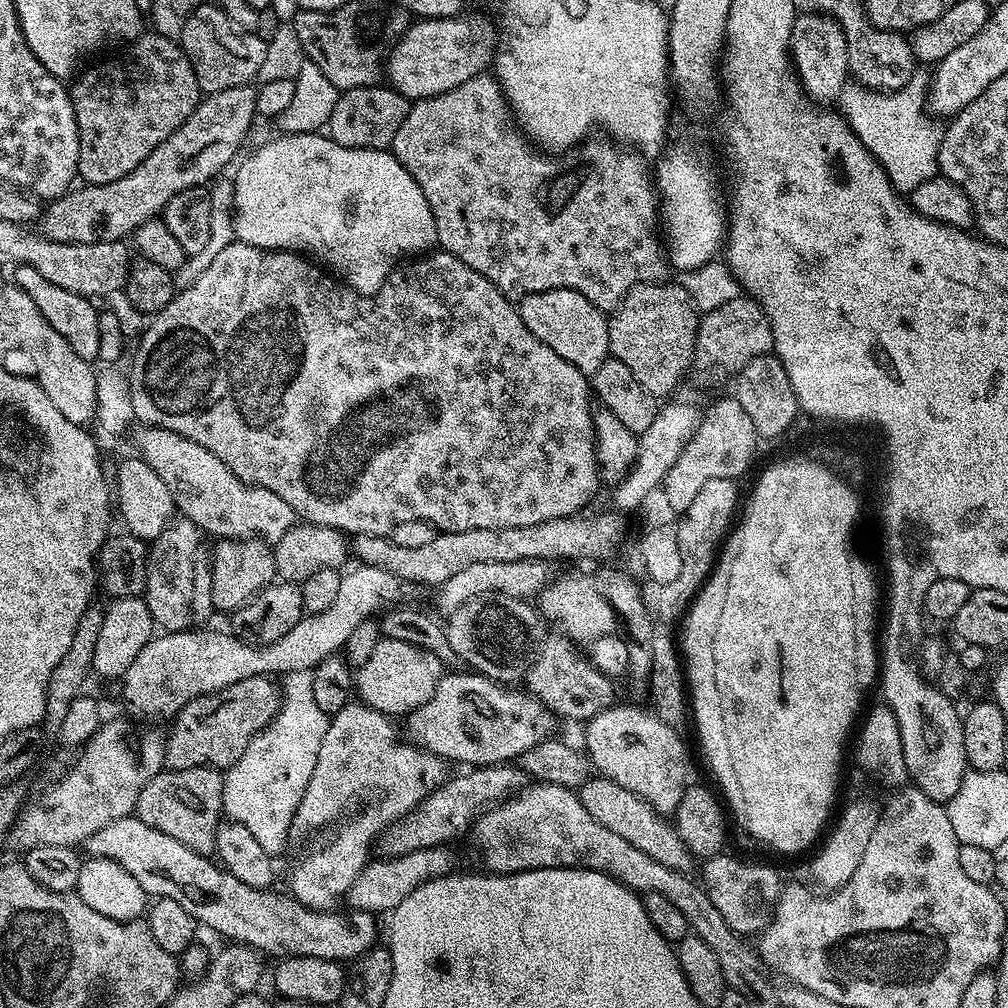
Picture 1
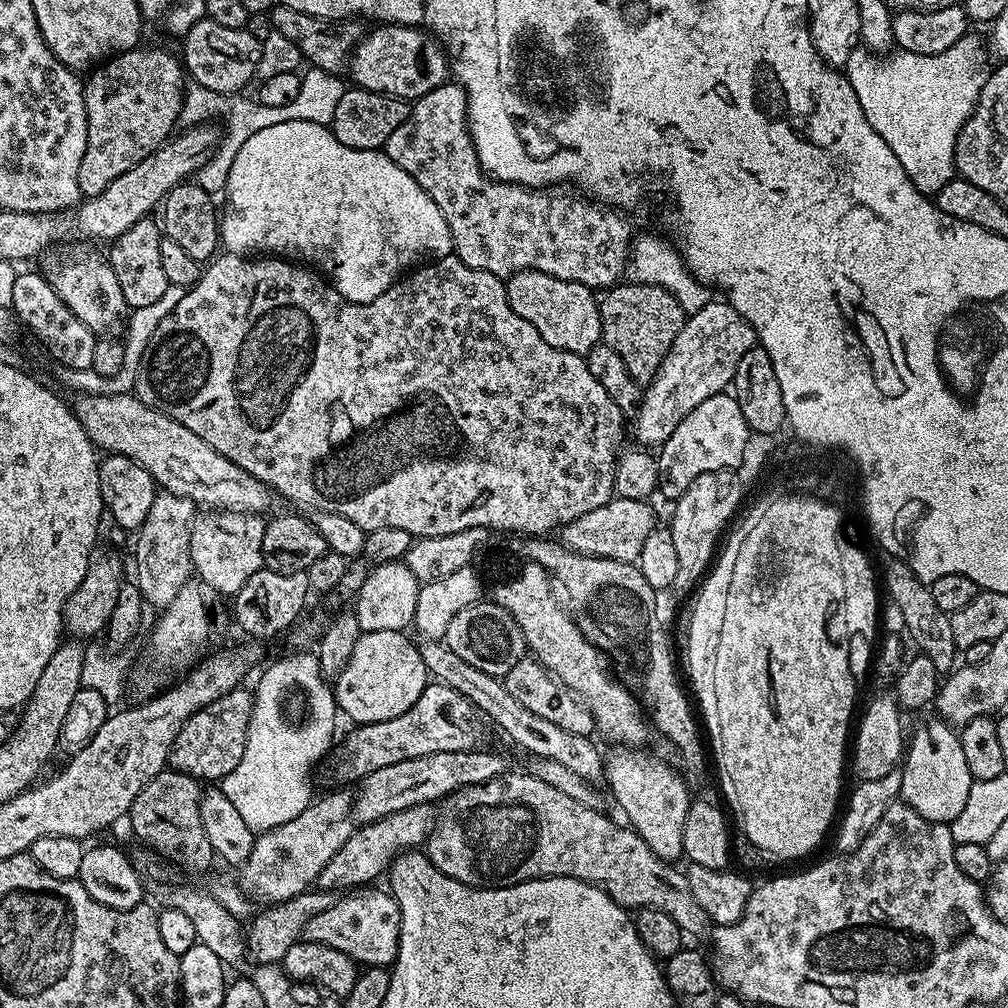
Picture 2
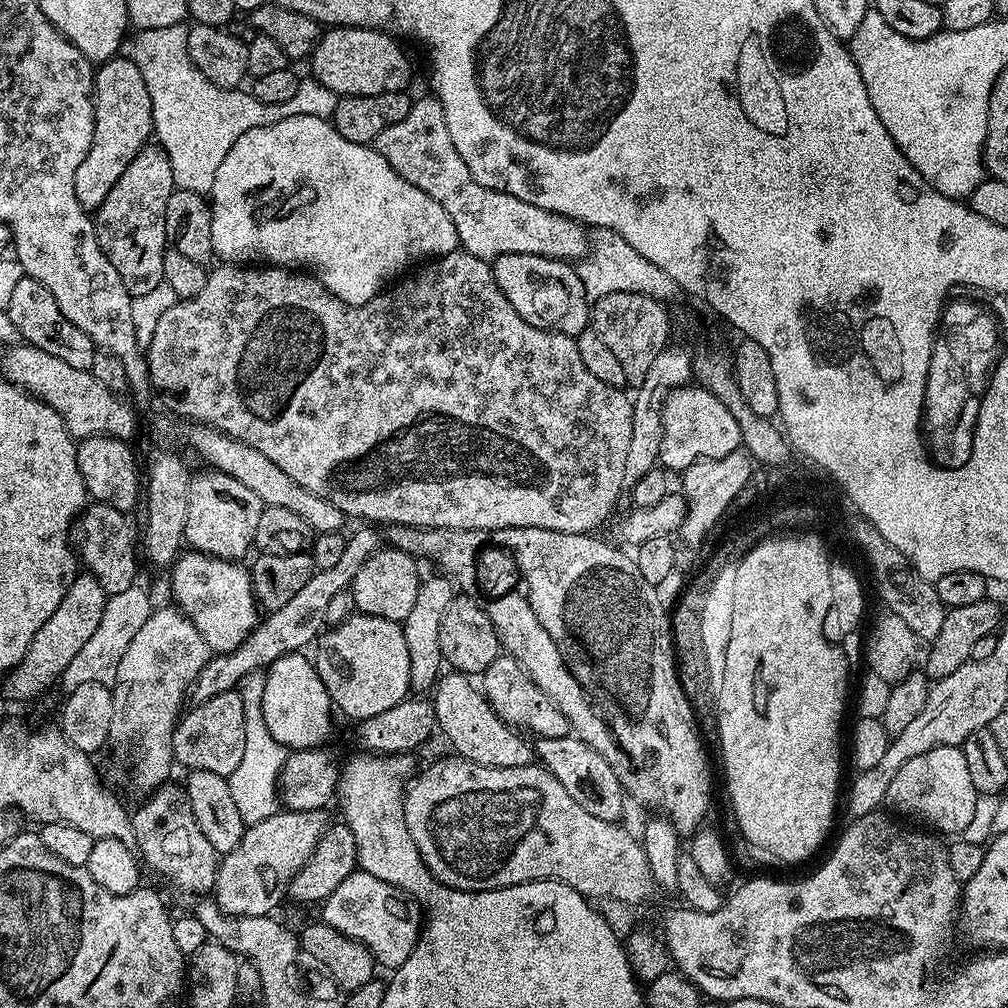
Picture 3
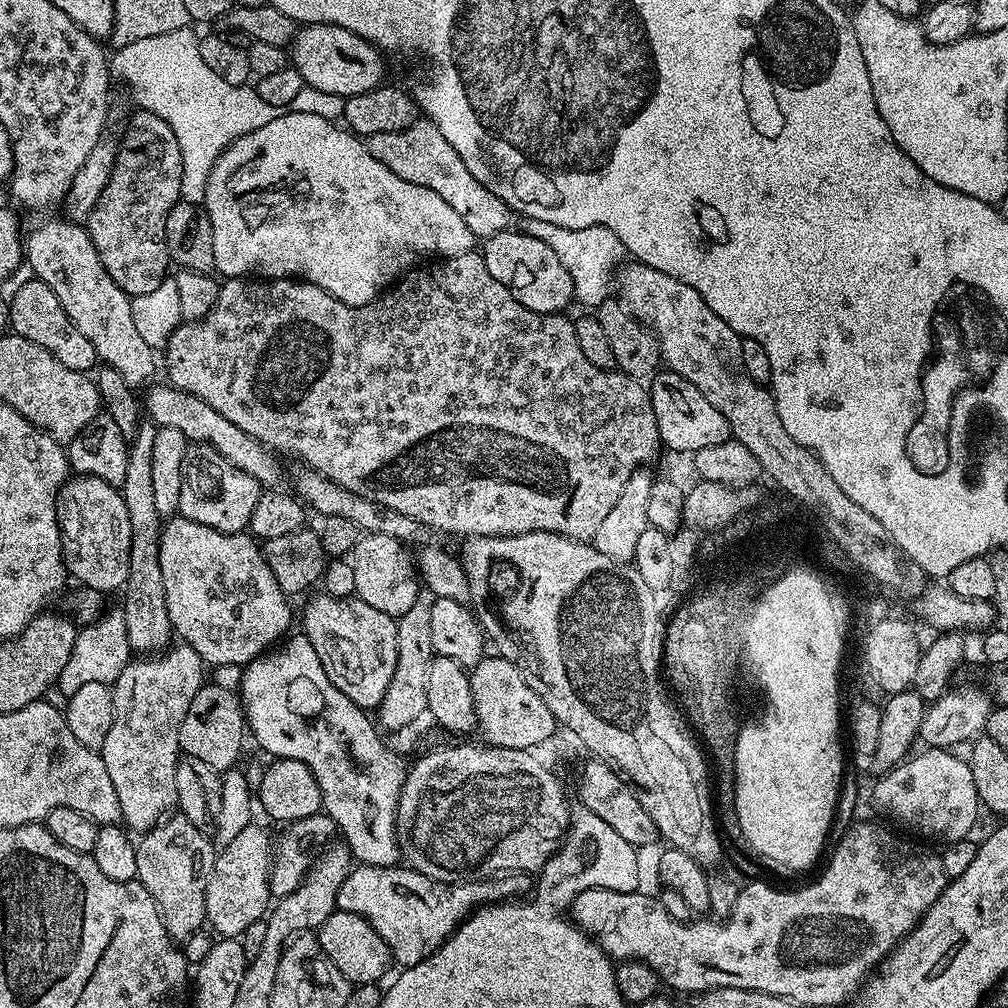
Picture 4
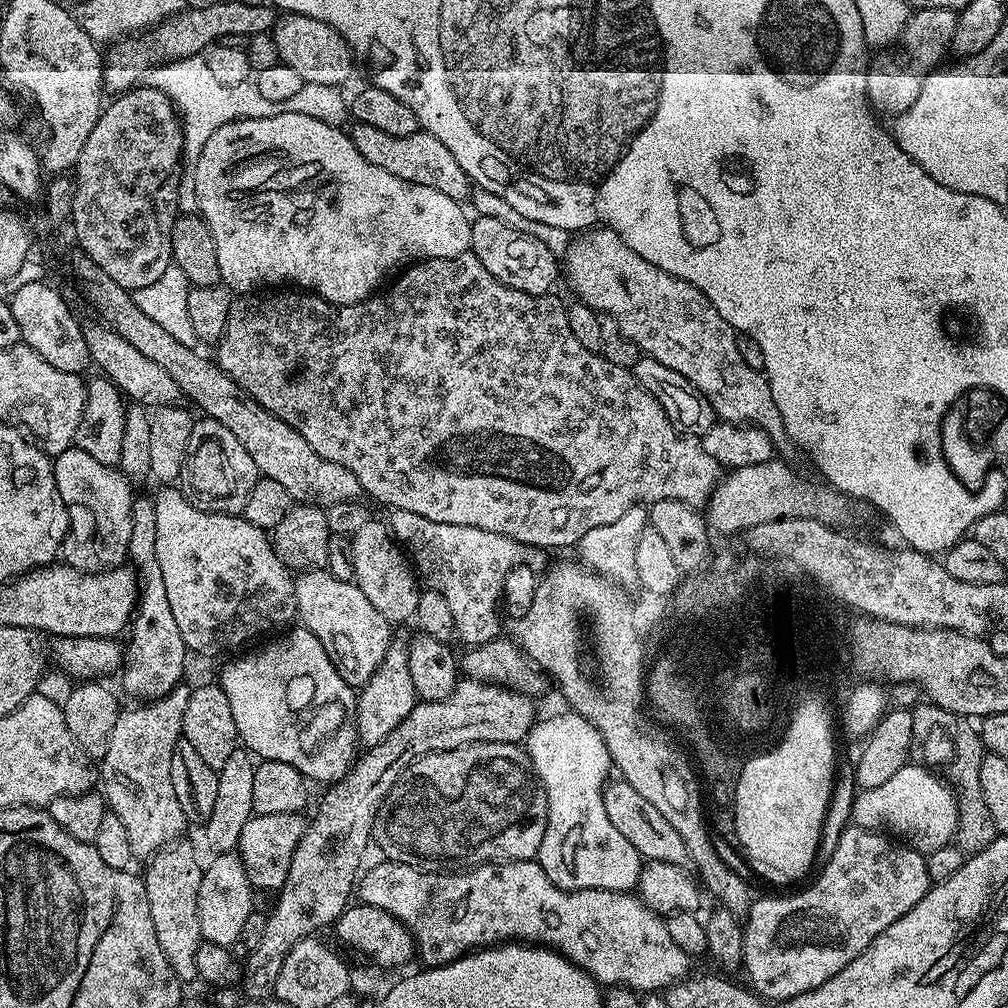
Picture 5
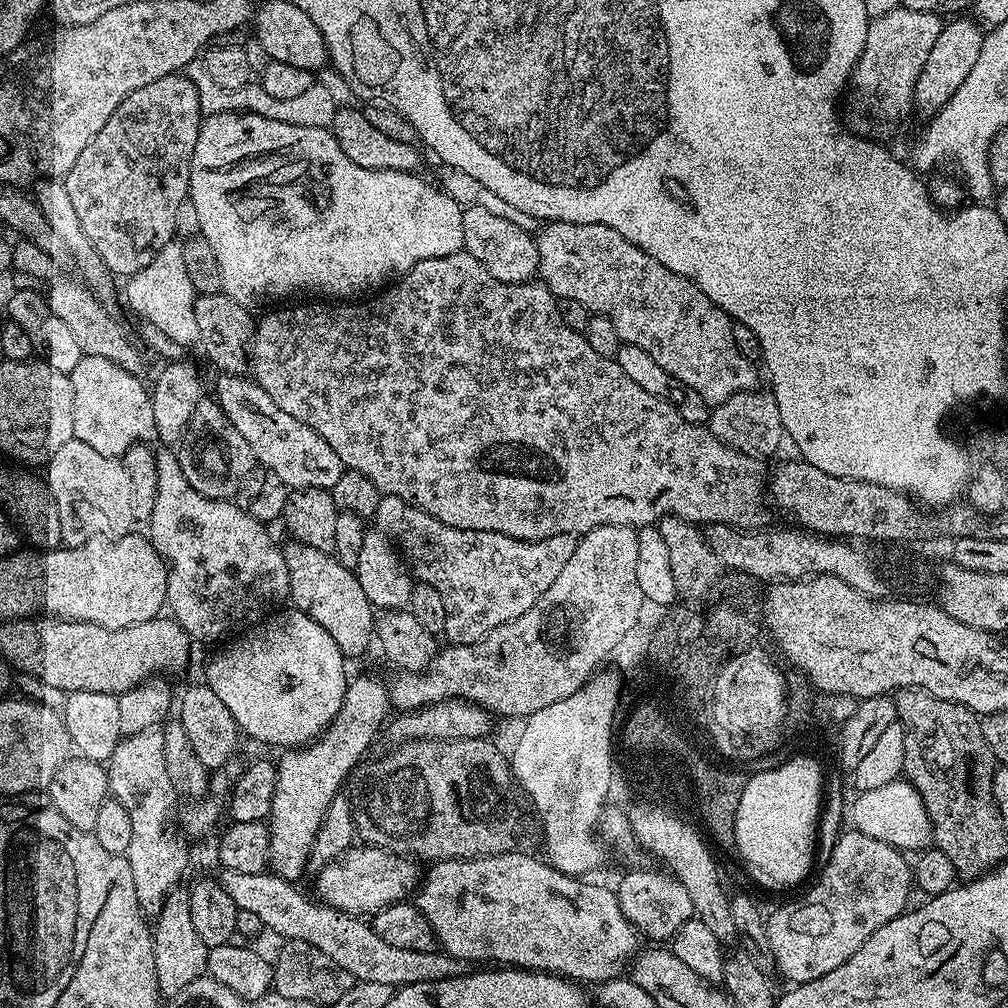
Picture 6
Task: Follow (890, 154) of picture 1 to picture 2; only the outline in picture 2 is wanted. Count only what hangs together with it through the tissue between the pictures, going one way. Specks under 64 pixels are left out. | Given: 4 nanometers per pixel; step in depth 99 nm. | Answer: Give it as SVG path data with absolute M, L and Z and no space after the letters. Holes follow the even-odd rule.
M965 34L961 40L954 42L954 46L950 46L950 50L942 50L942 54L914 54L892 50L883 58L877 58L869 49L858 46L842 66L842 71L858 98L858 106L862 106L866 122L870 122L878 138L882 138L882 142L886 142L886 146L894 150L894 158L902 162L902 170L906 170L910 182L914 182L916 189L925 194L934 194L957 175L956 139L962 126L970 118L982 86L988 79L989 69L984 68L985 45L983 48L979 38L972 35Z

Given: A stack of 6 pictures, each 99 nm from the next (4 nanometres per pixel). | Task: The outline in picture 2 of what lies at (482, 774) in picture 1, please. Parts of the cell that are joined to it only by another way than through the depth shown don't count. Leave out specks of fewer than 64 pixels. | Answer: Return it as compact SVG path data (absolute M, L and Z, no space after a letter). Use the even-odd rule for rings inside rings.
M419 804L418 806L410 806L401 812L395 812L389 816L384 816L381 820L375 820L372 824L365 824L354 834L350 834L350 838L346 838L346 846L342 846L342 850L338 850L338 854L334 854L334 858L330 858L330 862L320 872L318 881L319 887L324 890L356 890L361 886L371 885L373 882L385 875L386 869L391 867L394 857L402 852L416 850L427 841L428 836L432 833L432 827L436 825L437 809L431 804Z

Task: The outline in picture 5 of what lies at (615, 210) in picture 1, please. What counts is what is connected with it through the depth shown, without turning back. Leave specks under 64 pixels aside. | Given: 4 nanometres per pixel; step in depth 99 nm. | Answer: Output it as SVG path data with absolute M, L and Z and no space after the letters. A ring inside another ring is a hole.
M356 122L351 125L350 135L354 146L358 146L358 154L362 154L366 162L382 166L386 174L394 174L394 178L414 182L418 186L430 186L430 190L442 190L442 194L461 202L469 199L470 181L467 174L462 166L458 166L454 154L450 154L450 150L446 150L446 146L442 146L434 134L421 130L406 138L394 138L394 134L386 134L375 126Z

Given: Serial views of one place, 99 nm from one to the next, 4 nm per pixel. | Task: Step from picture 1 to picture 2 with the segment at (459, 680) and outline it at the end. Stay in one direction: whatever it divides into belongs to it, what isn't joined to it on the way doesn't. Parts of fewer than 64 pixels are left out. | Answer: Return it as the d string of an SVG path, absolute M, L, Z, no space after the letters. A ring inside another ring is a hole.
M430 682L422 690L418 702L406 710L406 714L398 714L398 718L390 718L390 722L370 722L369 724L355 725L352 733L344 740L340 753L331 757L336 767L336 776L340 782L351 782L362 779L374 770L382 770L382 766L394 766L394 762L402 762L410 758L422 758L426 754L438 754L450 750L470 752L481 747L484 740L485 717L480 709L475 708L458 690L439 682Z

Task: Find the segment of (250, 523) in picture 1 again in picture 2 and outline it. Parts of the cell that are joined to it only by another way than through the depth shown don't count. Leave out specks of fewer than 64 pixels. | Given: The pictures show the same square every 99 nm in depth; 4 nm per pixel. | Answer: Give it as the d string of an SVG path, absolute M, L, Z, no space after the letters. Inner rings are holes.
M80 394L77 397L76 404L74 403L76 417L78 422L82 422L86 434L97 449L104 454L125 456L138 462L138 466L147 470L163 491L191 500L196 506L205 504L203 507L208 510L223 510L233 514L267 513L268 496L270 497L268 487L258 478L246 474L246 470L234 466L234 462L230 462L222 454L218 454L218 450L214 450L210 442L202 442L202 438L198 438L194 430L186 430L182 422L174 422L174 418L146 406L134 394L123 396Z

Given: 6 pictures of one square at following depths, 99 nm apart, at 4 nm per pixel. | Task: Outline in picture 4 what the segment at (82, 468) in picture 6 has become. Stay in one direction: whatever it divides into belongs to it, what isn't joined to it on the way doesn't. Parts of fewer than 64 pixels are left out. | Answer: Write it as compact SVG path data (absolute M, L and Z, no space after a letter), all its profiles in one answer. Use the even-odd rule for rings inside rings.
M77 475L65 481L56 500L56 517L63 546L65 571L85 588L101 594L123 589L130 570L130 516L119 489L104 479Z

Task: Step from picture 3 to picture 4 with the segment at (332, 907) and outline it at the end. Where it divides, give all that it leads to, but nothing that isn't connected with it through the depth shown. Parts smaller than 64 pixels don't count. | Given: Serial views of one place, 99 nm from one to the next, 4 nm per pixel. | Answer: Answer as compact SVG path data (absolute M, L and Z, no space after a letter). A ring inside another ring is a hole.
M360 864L353 867L348 873L346 882L342 882L338 890L336 906L339 911L363 918L380 935L382 942L386 942L388 952L392 955L392 964L396 966L400 964L399 967L405 969L422 962L431 952L437 952L447 942L448 937L456 931L456 927L476 909L483 908L485 904L508 902L513 898L523 897L530 888L530 880L529 884L528 880L529 877L524 874L501 874L486 880L463 880L461 884L447 884L441 880L431 880L426 874L415 872L407 866L379 868Z

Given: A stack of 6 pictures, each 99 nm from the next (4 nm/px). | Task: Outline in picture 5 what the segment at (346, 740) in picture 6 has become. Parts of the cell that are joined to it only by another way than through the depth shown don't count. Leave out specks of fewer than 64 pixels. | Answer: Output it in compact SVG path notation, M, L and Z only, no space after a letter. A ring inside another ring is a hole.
M394 638L386 650L386 658L382 658L378 670L374 670L370 682L359 689L356 697L356 731L359 743L369 749L382 742L382 738L386 738L386 734L390 734L390 730L394 730L394 726L398 726L398 722L402 722L402 718L406 718L406 714L414 710L416 703L418 697L414 690L414 678L410 678L408 640Z

